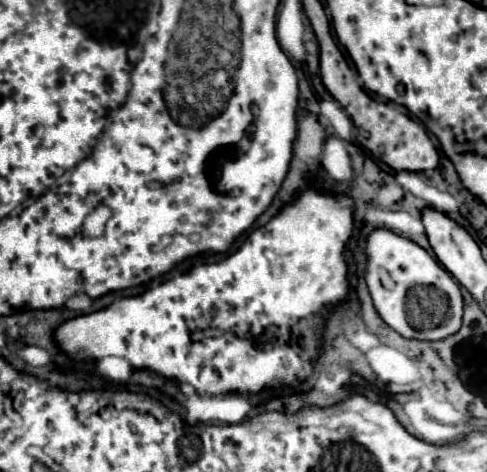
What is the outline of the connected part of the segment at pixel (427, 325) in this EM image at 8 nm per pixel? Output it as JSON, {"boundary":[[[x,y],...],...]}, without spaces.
{"boundary":[[[386,228],[374,230],[366,240],[366,284],[382,320],[400,336],[414,340],[444,340],[460,330],[462,292],[452,274],[424,248]]]}

